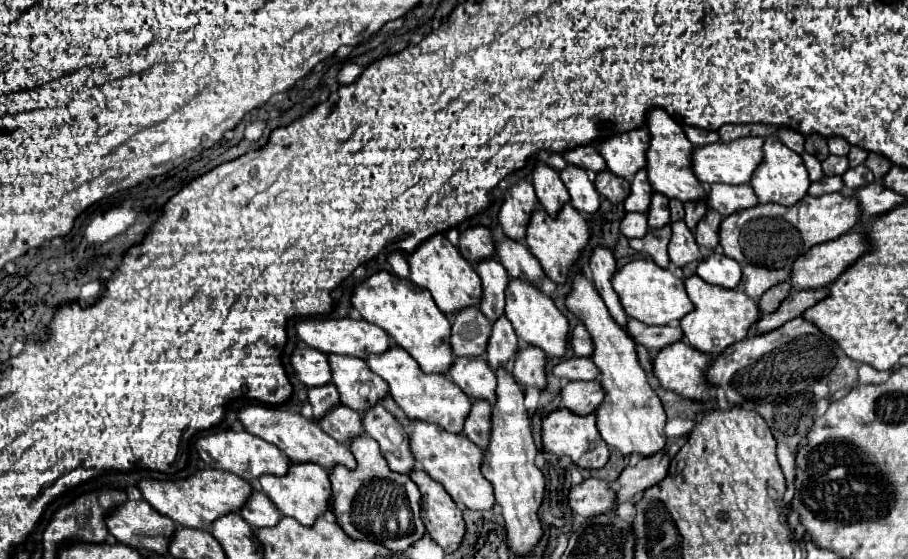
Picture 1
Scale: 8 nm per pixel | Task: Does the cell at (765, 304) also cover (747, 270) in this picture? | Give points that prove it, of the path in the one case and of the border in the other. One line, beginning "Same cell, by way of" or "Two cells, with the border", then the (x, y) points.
Two cells, with the border (757, 300), (759, 300), (761, 294), (764, 294), (768, 289), (770, 289), (770, 287), (773, 287), (774, 285), (781, 283), (782, 281), (789, 280)

